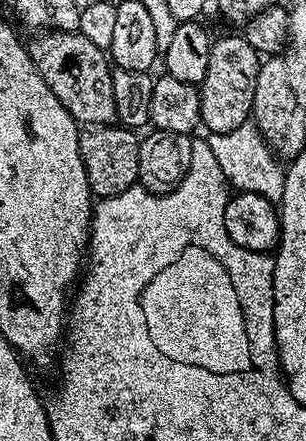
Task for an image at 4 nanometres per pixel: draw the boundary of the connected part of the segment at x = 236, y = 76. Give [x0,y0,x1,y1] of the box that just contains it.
[198,33,262,133]

